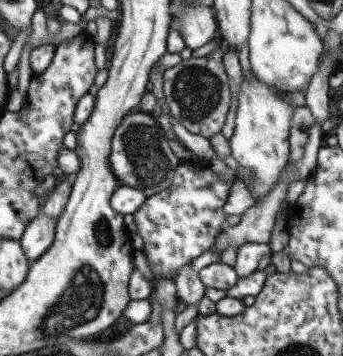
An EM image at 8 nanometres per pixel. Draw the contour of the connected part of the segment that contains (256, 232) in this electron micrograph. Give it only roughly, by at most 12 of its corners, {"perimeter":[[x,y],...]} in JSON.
{"perimeter":[[281,179],[224,226],[213,254],[245,242],[269,243],[275,213],[291,181]]}

